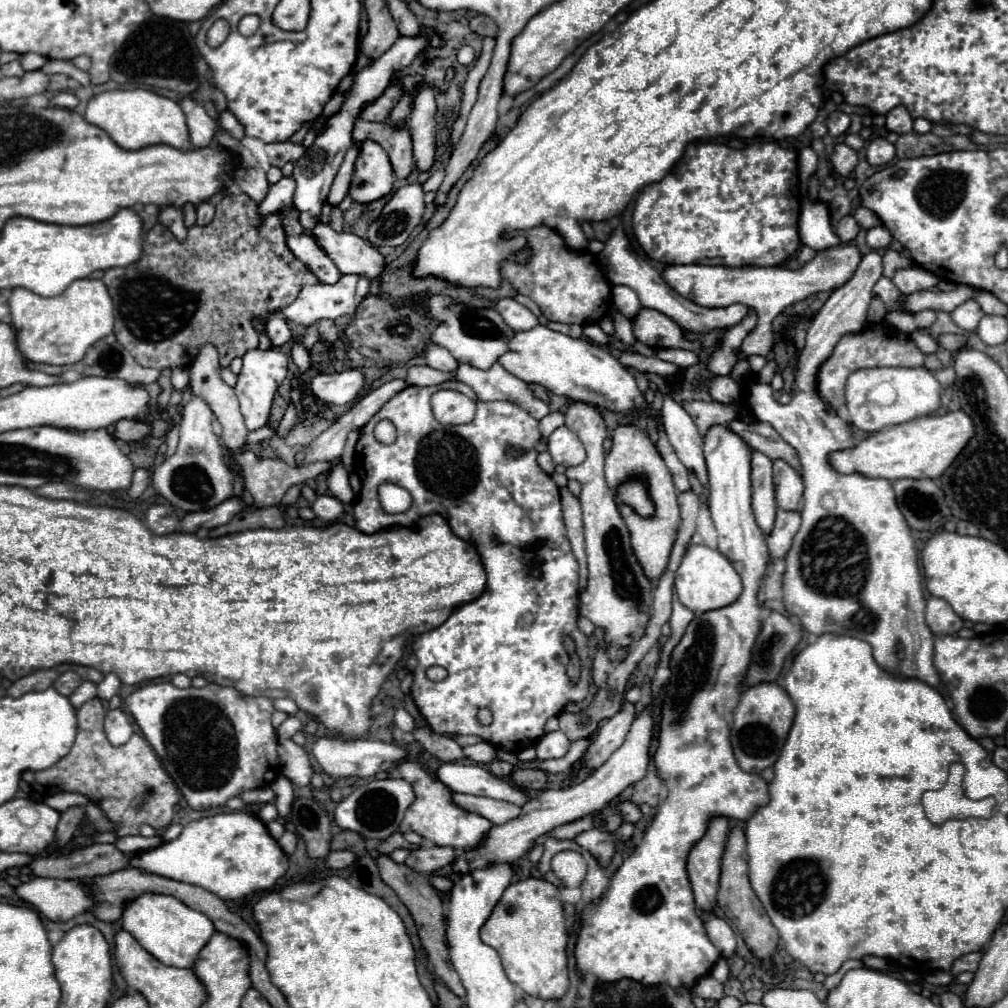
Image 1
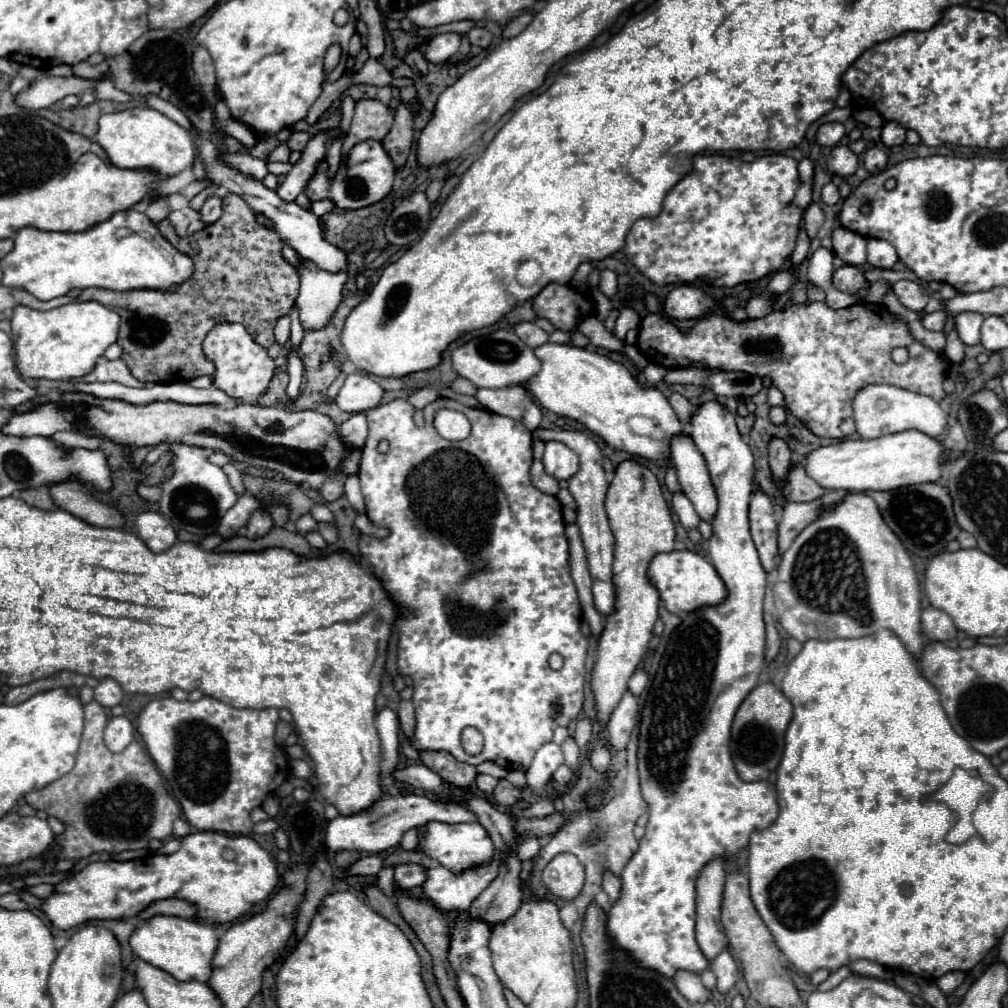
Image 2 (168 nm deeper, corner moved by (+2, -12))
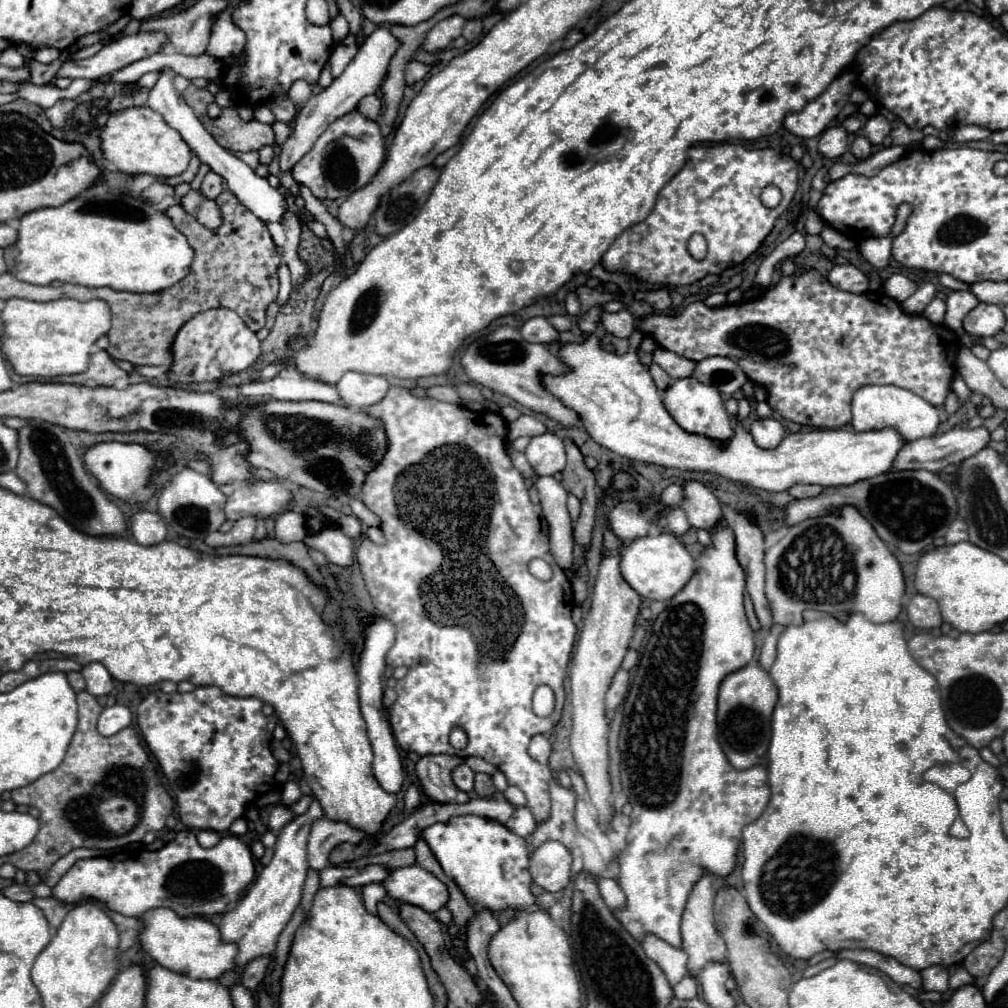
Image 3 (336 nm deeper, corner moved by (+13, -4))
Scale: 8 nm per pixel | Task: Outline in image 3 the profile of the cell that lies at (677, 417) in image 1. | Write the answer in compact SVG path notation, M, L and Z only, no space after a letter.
M689 480L683 484L683 504L681 508L687 514L687 520L693 528L711 530L723 516L721 502L713 492L699 480Z

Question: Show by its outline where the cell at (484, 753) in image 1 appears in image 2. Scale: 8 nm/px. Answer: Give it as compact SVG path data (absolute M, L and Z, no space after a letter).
M482 762L482 764L476 766L476 770L478 770L480 774L490 774L490 776L494 776L494 778L506 778L506 774L508 774L504 768L500 768L500 766L494 764L494 762Z

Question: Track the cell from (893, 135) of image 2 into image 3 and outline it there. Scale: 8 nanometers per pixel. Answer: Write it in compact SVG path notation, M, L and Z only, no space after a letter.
M881 114L871 116L865 124L865 138L869 138L869 142L873 142L875 146L881 144L889 132L891 132L891 122Z

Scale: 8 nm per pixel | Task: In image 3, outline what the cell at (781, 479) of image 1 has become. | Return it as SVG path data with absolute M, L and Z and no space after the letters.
M763 418L753 422L751 436L759 448L771 450L771 448L777 448L777 444L785 438L785 428L781 426L781 422L773 418Z

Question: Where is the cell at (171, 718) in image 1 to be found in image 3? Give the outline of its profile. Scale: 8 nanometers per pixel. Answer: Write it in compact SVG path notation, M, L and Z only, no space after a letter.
M199 686L187 694L151 692L137 708L137 726L153 756L157 758L171 794L175 796L181 822L191 830L227 832L235 818L241 818L247 802L273 788L279 762L273 758L269 738L265 736L267 718L259 698L235 698L223 694L217 686Z

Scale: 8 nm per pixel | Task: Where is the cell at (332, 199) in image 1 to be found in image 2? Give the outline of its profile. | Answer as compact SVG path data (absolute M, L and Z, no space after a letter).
M360 100L356 102L356 112L354 112L354 120L352 126L344 138L344 146L342 152L346 156L346 152L368 138L378 138L382 140L388 130L392 128L392 112L388 110L386 104L378 102L378 100Z

